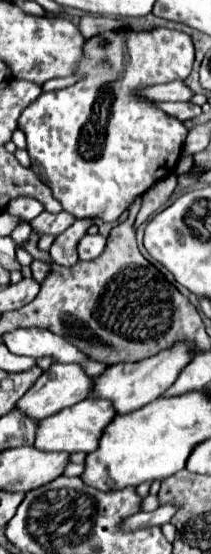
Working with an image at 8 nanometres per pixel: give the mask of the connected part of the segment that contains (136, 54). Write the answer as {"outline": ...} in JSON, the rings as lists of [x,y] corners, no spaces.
{"outline":[[[153,29],[153,31],[109,31],[85,41],[83,59],[77,73],[83,75],[73,87],[43,93],[29,105],[19,119],[19,129],[27,137],[27,151],[31,169],[49,185],[53,197],[61,201],[63,209],[77,219],[101,219],[105,223],[117,221],[135,199],[139,199],[153,183],[175,173],[175,163],[181,157],[181,147],[187,137],[187,127],[161,113],[153,103],[139,99],[135,93],[147,85],[187,79],[195,61],[191,37],[181,31]]]}

